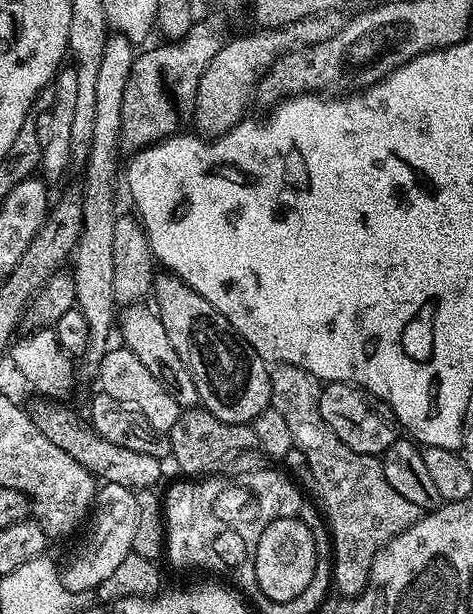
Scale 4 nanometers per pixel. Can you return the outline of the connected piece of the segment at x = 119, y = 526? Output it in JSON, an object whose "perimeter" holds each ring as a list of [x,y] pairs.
{"perimeter":[[[104,482],[94,496],[91,521],[92,517],[93,532],[82,541],[76,561],[71,562],[66,569],[64,566],[61,573],[61,582],[72,593],[96,590],[123,563],[126,555],[132,552],[136,526],[139,523],[137,493],[127,486]]]}

